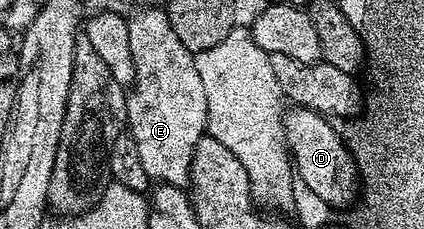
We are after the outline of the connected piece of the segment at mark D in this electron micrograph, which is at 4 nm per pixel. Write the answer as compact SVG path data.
M302 108L288 109L283 120L287 148L291 151L291 161L298 181L309 184L309 188L317 192L317 196L321 196L321 200L326 202L328 207L350 207L361 190L359 170L355 167L344 135L340 131L338 134L330 125L334 126L316 110Z

